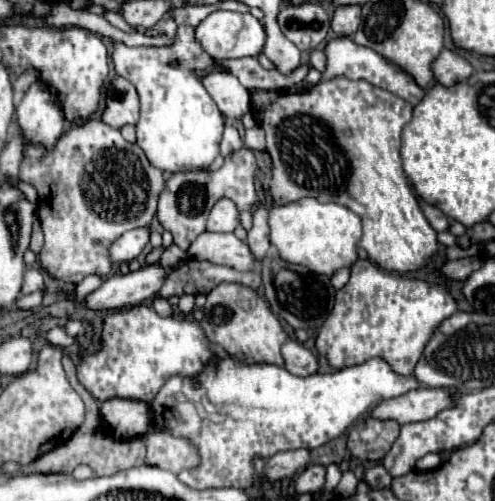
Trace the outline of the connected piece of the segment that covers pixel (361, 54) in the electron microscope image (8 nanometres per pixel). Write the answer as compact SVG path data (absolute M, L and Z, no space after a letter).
M349 37L333 39L331 43L327 43L325 55L327 55L327 77L323 77L323 81L337 77L337 75L345 75L349 79L363 79L363 81L369 81L371 85L377 85L381 89L387 89L387 91L399 95L401 99L405 99L411 105L417 105L425 95L425 91L415 83L415 79L407 71L403 71L395 63L381 57L377 51L353 43Z

